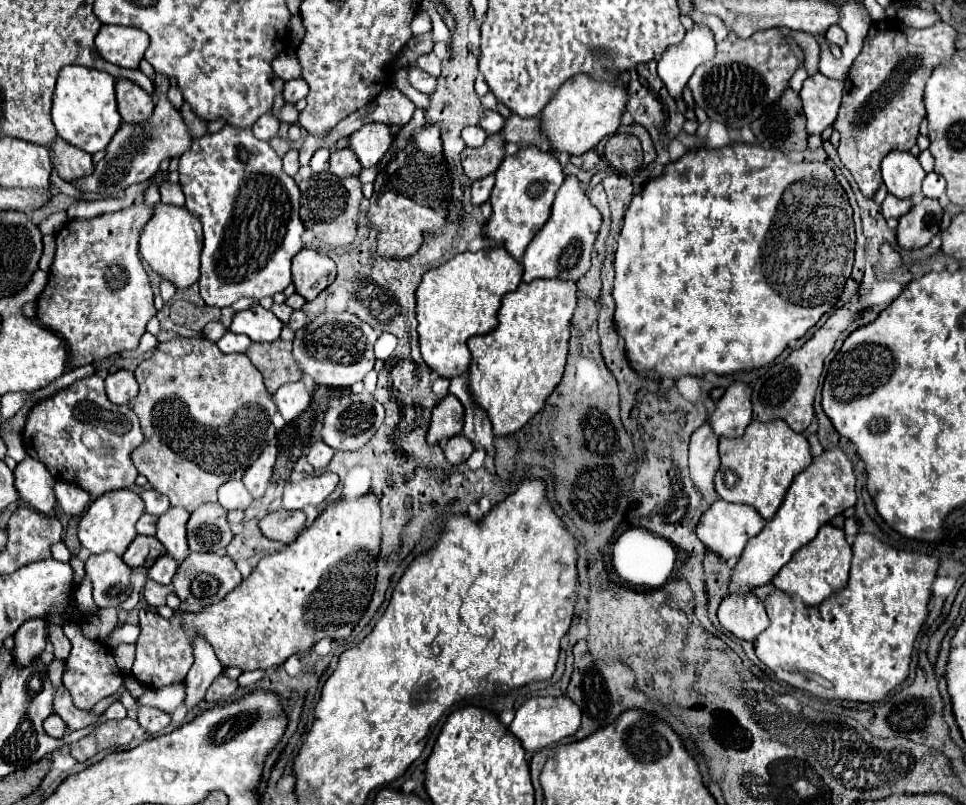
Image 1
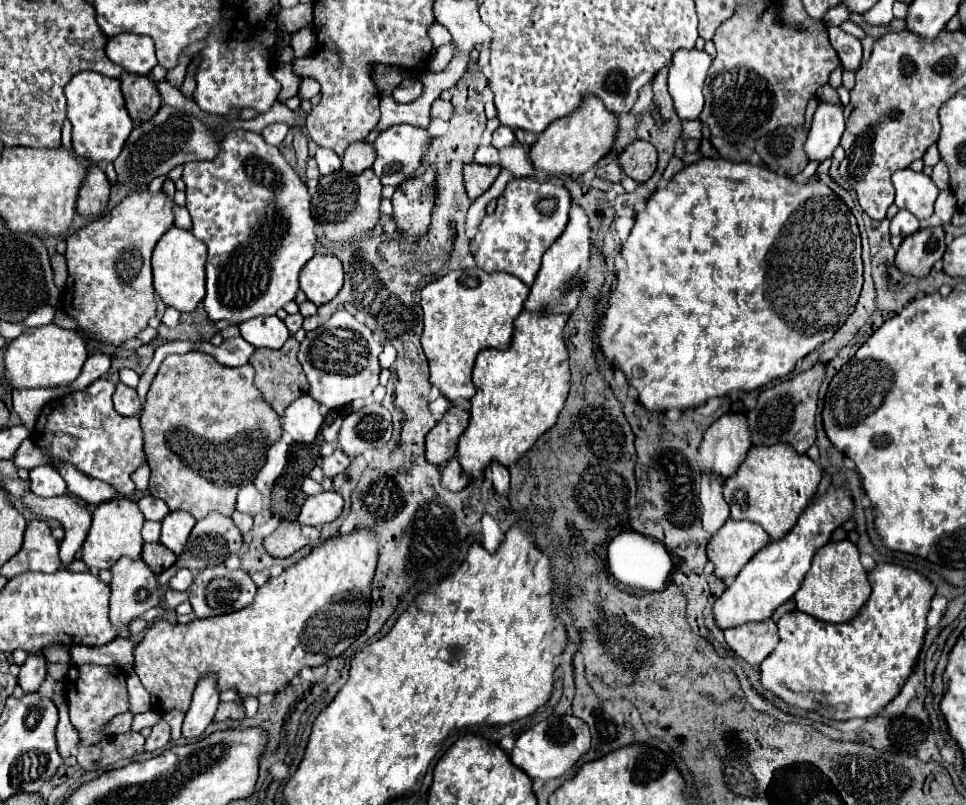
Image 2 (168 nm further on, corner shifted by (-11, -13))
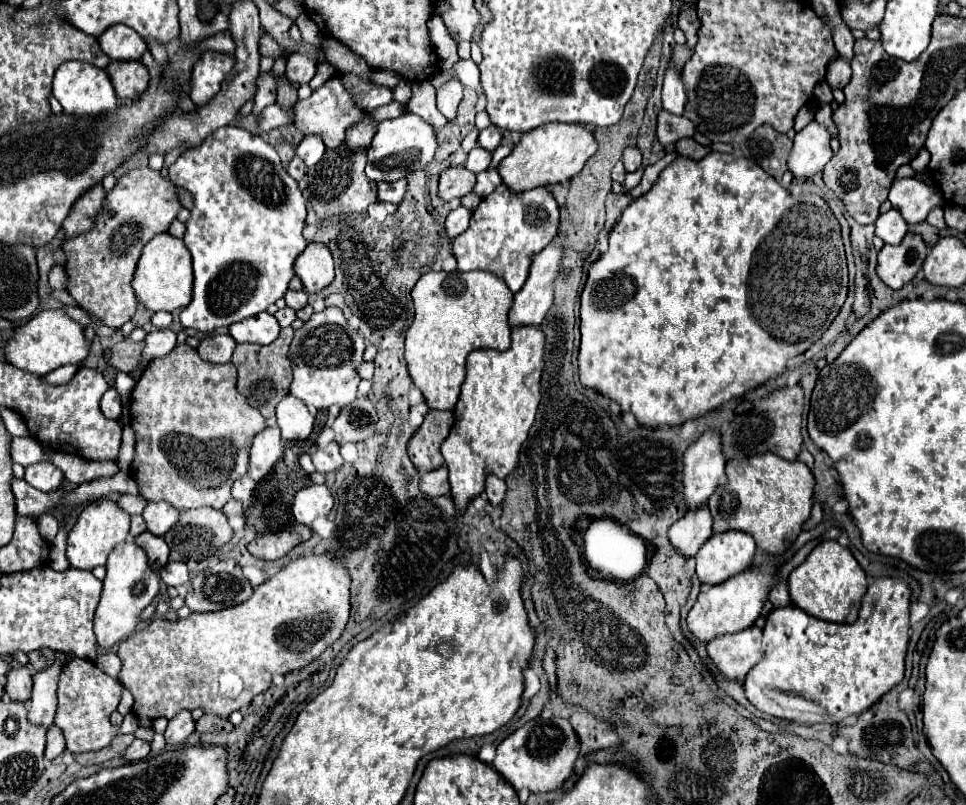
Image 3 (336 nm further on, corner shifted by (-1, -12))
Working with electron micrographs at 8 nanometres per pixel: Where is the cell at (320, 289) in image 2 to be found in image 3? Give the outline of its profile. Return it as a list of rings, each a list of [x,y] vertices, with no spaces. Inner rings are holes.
[[[311,242],[295,260],[295,274],[301,278],[305,292],[317,292],[333,280],[333,256],[325,244]]]

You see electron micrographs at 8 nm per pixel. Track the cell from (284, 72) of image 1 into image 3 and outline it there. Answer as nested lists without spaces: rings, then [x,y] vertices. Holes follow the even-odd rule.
[[[261,74],[257,80],[257,94],[255,94],[255,106],[253,114],[259,116],[261,110],[277,100],[277,82],[273,74]]]

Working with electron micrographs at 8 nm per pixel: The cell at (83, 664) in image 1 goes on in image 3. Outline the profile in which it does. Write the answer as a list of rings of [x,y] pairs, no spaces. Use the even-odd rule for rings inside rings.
[[[71,658],[63,666],[61,676],[59,676],[59,690],[57,690],[59,706],[57,706],[57,714],[55,714],[55,726],[63,732],[65,748],[69,752],[79,754],[79,752],[101,750],[103,746],[109,746],[113,736],[133,732],[129,728],[131,724],[127,724],[127,728],[123,728],[123,726],[115,728],[109,722],[111,712],[117,710],[117,704],[121,700],[121,690],[123,690],[123,686],[115,678],[111,678],[103,670],[99,670],[91,660]]]

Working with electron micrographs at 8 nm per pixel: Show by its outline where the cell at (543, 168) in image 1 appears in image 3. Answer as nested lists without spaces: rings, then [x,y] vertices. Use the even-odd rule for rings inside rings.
[[[499,186],[485,196],[471,216],[469,228],[453,240],[453,256],[457,258],[457,270],[483,270],[505,280],[511,292],[519,292],[529,276],[529,266],[535,254],[539,254],[559,230],[559,206],[547,188],[533,188],[527,192],[511,192],[507,186]]]

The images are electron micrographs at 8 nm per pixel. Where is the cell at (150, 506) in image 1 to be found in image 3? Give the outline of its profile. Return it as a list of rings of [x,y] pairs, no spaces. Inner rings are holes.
[[[121,494],[121,498],[117,500],[117,506],[131,516],[141,514],[143,506],[145,506],[145,498],[143,496],[133,496],[133,494]]]

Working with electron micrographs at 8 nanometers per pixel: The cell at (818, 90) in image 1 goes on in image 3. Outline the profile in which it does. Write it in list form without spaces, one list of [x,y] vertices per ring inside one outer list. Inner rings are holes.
[[[815,120],[807,124],[801,132],[797,132],[793,140],[793,148],[787,158],[787,166],[793,178],[809,180],[825,168],[825,164],[833,156],[829,140],[831,140],[831,134]]]

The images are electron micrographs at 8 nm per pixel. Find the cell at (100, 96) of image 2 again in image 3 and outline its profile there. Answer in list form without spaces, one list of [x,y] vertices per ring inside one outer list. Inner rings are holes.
[[[79,60],[63,62],[55,70],[53,94],[61,102],[63,110],[67,110],[69,114],[99,116],[99,114],[103,114],[107,110],[115,110],[115,106],[117,106],[117,98],[115,98],[115,90],[113,90],[109,74],[103,68],[97,68],[97,66],[89,64],[89,62],[79,62]]]

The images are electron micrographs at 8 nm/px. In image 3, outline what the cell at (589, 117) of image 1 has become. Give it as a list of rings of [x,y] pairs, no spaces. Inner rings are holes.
[[[547,124],[539,130],[523,134],[519,144],[515,144],[513,152],[497,166],[497,172],[511,192],[525,192],[531,188],[571,180],[575,174],[583,170],[585,162],[589,160],[589,154],[595,150],[597,142],[591,130],[583,130],[583,126]]]

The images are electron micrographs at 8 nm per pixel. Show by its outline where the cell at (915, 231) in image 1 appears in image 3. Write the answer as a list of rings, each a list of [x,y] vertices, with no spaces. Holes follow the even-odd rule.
[[[907,234],[897,246],[883,246],[877,258],[877,276],[893,290],[911,282],[927,256],[921,236]]]

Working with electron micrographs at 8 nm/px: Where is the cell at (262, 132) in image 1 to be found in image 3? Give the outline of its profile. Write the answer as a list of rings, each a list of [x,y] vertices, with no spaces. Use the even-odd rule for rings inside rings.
[[[271,104],[267,106],[261,116],[259,116],[259,126],[263,132],[269,132],[273,128],[279,128],[279,126],[285,126],[285,124],[291,124],[295,118],[295,112],[291,108],[283,108],[279,104]]]

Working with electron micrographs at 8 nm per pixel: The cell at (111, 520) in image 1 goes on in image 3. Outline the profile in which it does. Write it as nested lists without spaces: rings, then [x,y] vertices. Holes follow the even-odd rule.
[[[107,498],[93,500],[83,508],[83,512],[79,514],[75,526],[67,536],[67,558],[71,566],[79,570],[93,570],[95,566],[105,566],[111,550],[119,542],[127,540],[127,534],[129,534],[129,514],[119,510],[119,506],[115,506],[115,502]]]

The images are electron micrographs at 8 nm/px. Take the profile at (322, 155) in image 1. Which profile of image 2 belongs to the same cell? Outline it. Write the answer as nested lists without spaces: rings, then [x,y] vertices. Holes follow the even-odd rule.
[[[323,147],[317,149],[315,161],[319,165],[321,175],[331,175],[331,173],[335,173],[335,171],[341,169],[341,159],[337,157],[337,153],[335,151],[329,151],[329,149],[323,149]]]

